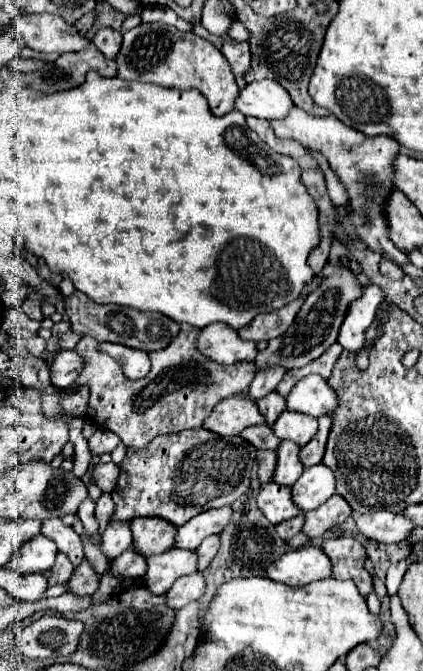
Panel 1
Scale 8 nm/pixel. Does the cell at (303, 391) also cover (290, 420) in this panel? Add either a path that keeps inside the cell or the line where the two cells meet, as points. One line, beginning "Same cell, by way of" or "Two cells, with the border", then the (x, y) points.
Two cells, with the border (286, 408), (291, 411), (298, 411), (300, 414), (312, 415), (312, 418), (318, 418)

